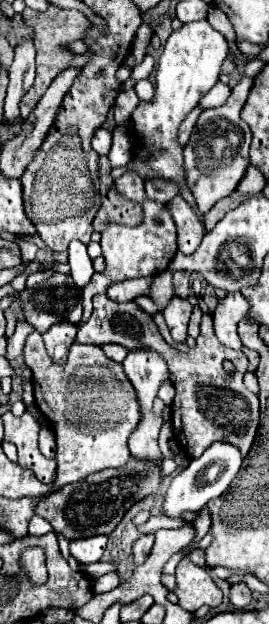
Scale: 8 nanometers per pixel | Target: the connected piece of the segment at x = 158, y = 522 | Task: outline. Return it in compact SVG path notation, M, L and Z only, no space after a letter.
M153 514L146 523L137 526L137 529L141 534L155 534L161 528L181 528L185 523L186 522L180 518L171 519L165 515Z

